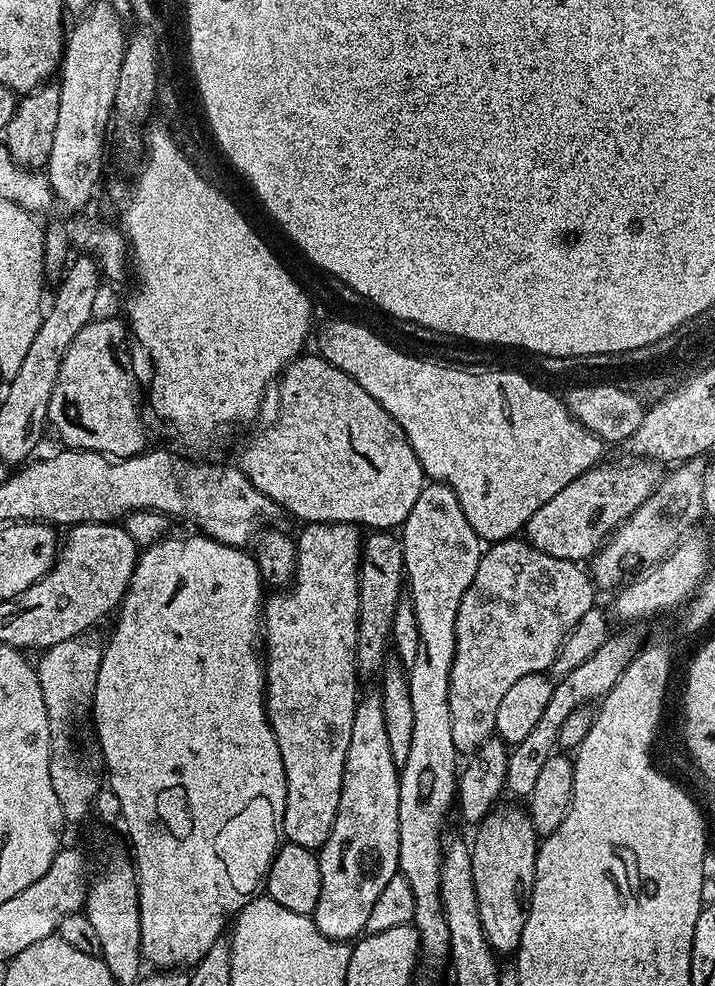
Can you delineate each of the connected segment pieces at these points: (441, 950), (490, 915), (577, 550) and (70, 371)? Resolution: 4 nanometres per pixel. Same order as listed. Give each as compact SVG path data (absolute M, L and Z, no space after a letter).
M435 482L425 483L418 494L410 514L402 525L404 546L404 574L406 590L412 597L415 617L418 618L418 655L414 666L406 669L410 686L410 707L414 709L414 734L410 745L410 755L399 767L400 789L398 790L398 862L399 875L410 882L414 890L414 918L420 935L420 954L426 961L447 961L450 950L450 930L446 928L444 903L440 897L440 867L442 866L442 841L446 835L444 816L453 815L457 803L458 753L454 746L454 733L450 723L450 670L454 662L456 635L454 626L458 622L458 606L462 606L462 594L474 582L474 570L482 555L482 541L474 534L474 526L466 522L458 494L450 486Z
M494 807L475 831L476 841L471 841L470 851L478 918L482 918L482 930L493 952L512 954L520 947L522 926L526 926L528 904L532 901L538 837L523 807Z
M643 458L623 459L617 464L601 462L589 472L583 472L581 476L574 478L574 482L570 482L570 486L558 490L558 494L554 494L554 498L550 498L550 502L546 502L542 510L534 510L526 529L528 543L554 558L563 560L584 562L595 556L604 541L615 532L617 526L626 522L630 514L634 514L634 510L638 510L638 506L642 506L642 502L646 502L650 494L654 494L662 479L662 468L657 461Z
M93 318L82 330L78 330L78 338L70 342L70 350L62 358L62 366L58 370L58 382L54 386L54 394L50 394L48 407L48 424L65 440L67 447L81 452L102 452L109 458L139 456L145 451L148 436L144 433L144 416L140 413L142 404L142 388L136 385L136 376L128 369L128 344L130 332L125 321L100 320Z

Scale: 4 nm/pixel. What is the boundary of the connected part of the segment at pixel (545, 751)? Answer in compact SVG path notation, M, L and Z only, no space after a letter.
M636 622L631 626L624 626L628 628L622 629L621 632L613 631L608 640L602 642L602 646L598 646L598 650L594 650L594 654L590 654L586 662L582 662L582 666L563 673L559 677L560 681L557 679L553 683L550 702L546 705L545 712L538 718L534 730L530 730L530 734L526 734L522 742L511 745L505 780L505 789L509 793L512 791L516 796L531 797L534 782L538 779L543 764L557 751L562 722L566 722L566 717L574 714L574 710L595 705L603 700L604 695L614 686L614 682L618 682L626 666L630 666L632 659L640 653L641 648L645 647L646 639L644 640L642 625L643 623Z

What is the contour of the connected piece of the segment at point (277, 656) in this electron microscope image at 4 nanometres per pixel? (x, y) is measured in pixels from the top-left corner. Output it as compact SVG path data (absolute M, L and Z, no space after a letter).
M308 524L305 532L296 540L296 574L287 590L265 599L262 609L262 652L264 679L266 681L266 707L268 721L274 730L278 750L282 754L282 766L286 770L286 810L284 811L283 839L298 846L319 850L330 838L330 826L338 814L338 798L342 790L342 774L346 766L346 750L350 750L350 730L354 730L354 710L358 699L356 692L356 643L358 642L358 590L360 589L360 553L362 532L355 524Z

